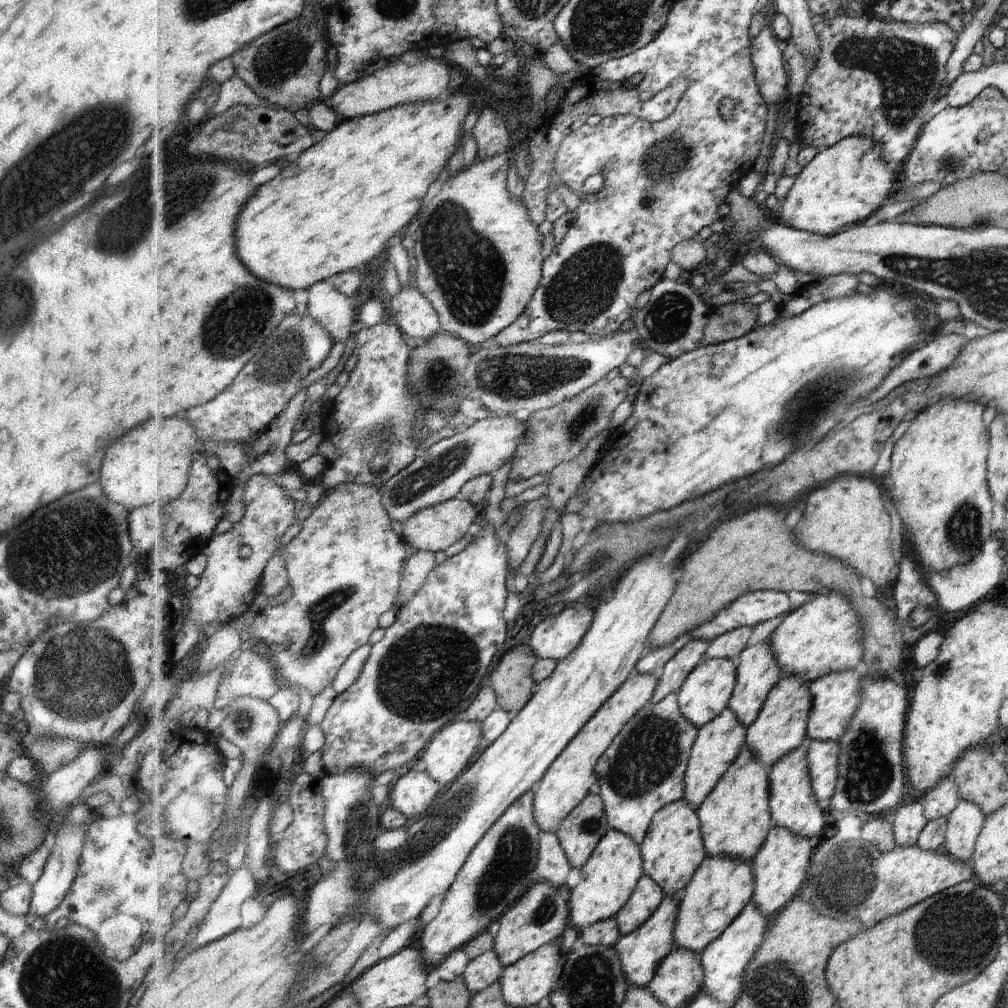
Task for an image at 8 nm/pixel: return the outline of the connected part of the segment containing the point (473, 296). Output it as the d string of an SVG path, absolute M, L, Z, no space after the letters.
M503 152L503 154L493 156L493 158L478 158L473 164L469 164L464 172L460 172L452 177L449 175L442 189L432 198L425 207L425 210L421 212L421 218L419 218L421 228L413 234L415 243L410 250L410 255L417 260L417 290L437 310L437 315L441 320L442 331L461 338L475 349L483 344L483 342L487 342L489 338L496 338L505 328L514 324L519 319L519 316L522 316L527 311L527 306L533 300L533 296L537 288L542 284L543 279L543 264L546 260L546 252L542 244L543 235L539 232L538 225L531 218L527 202L523 198L511 196L511 190L508 188L508 173L512 163L512 154Z

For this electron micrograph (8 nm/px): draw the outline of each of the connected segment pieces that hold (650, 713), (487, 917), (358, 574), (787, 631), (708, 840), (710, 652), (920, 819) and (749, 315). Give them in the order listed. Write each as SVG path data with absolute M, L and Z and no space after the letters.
M669 694L659 703L648 703L623 731L615 738L615 744L603 754L597 768L600 796L606 808L610 827L631 836L641 846L650 832L655 816L669 804L684 799L686 771L691 752L698 739L699 729L683 716L677 694Z
M535 791L521 796L477 844L462 867L438 915L426 925L420 938L419 950L428 967L440 965L455 950L487 932L491 923L499 922L535 886L531 874L538 866L543 831L534 818L534 797Z
M342 483L331 489L327 497L322 502L317 504L312 510L311 515L303 522L300 532L285 544L285 552L283 558L287 562L287 571L289 574L289 585L293 592L290 598L281 604L266 608L259 611L253 623L248 628L250 637L254 637L260 644L262 649L267 650L269 658L273 660L273 664L279 668L279 674L289 680L290 685L298 688L307 688L310 694L315 697L319 696L325 688L334 687L335 678L341 671L343 664L346 664L349 656L354 655L355 650L359 650L363 646L369 644L371 634L379 628L379 618L396 606L400 589L402 588L402 580L406 563L411 556L411 549L404 541L402 536L399 536L393 528L391 528L391 519L387 514L386 508L383 508L383 496L381 487L376 485L363 485L362 483Z
M839 592L819 593L791 614L769 637L771 650L783 675L799 676L812 684L831 672L856 671L863 668L863 625L857 610Z
M743 746L738 760L731 764L714 792L697 810L708 856L729 856L752 862L775 826L771 814L770 769L758 763L755 753Z
M745 626L719 636L710 644L703 661L707 662L707 660L713 660L718 657L737 662L741 652L747 648L751 632L753 632L753 628Z
M922 800L912 804L900 805L891 818L894 826L896 844L901 846L915 846L923 830L927 827L925 808Z
M733 302L713 307L702 346L709 347L739 339L756 329L757 322L759 322L757 305Z

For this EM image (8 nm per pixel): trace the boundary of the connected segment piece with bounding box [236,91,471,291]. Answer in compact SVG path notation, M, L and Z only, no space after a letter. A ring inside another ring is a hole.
M453 92L449 96L443 96L440 100L431 100L431 102L415 102L411 105L403 104L379 114L367 115L362 117L355 117L354 119L344 119L334 131L330 133L322 134L317 138L317 142L313 147L307 149L303 154L300 154L297 159L290 163L283 163L283 172L271 180L269 184L265 186L259 186L257 192L251 196L251 200L247 202L247 206L243 206L243 212L237 220L237 242L236 248L239 260L243 261L243 264L261 280L271 283L272 285L280 286L281 288L293 291L293 290L309 290L314 287L317 282L321 280L334 278L336 275L345 272L345 270L351 270L351 268L372 268L375 266L375 256L383 250L385 242L389 238L393 238L403 226L407 226L415 216L419 216L419 210L421 210L421 204L423 204L423 198L429 190L429 186L433 184L443 169L449 164L449 160L455 156L455 152L461 148L461 142L465 136L463 129L463 123L469 109L471 108L471 100L463 92Z

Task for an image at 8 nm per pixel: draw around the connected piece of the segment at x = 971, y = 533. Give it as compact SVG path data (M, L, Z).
M943 398L924 408L894 444L891 468L884 482L890 486L889 496L901 517L908 543L918 552L921 566L931 568L932 572L967 564L977 556L981 544L991 534L989 522L993 502L985 482L985 456L989 456L990 444L981 422L981 412L983 406L979 402Z

